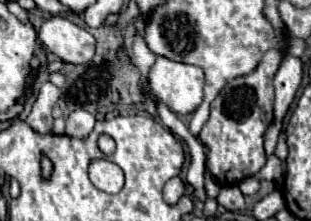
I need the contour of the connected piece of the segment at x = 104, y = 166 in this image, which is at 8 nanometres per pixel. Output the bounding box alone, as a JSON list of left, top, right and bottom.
[88,159,124,193]

